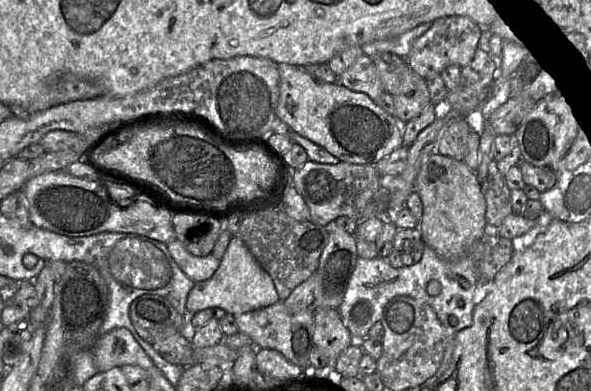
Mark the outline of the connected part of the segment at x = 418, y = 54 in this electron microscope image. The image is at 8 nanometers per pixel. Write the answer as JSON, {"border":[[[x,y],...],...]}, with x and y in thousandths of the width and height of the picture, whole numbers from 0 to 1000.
{"border":[[[787,41],[743,46],[731,56],[729,69],[702,102],[692,141],[685,148],[687,159],[701,184],[717,202],[746,189],[761,166],[783,174],[800,151],[817,72]]]}

